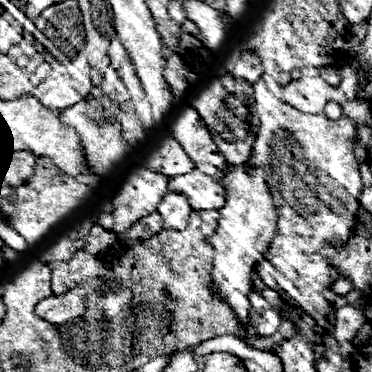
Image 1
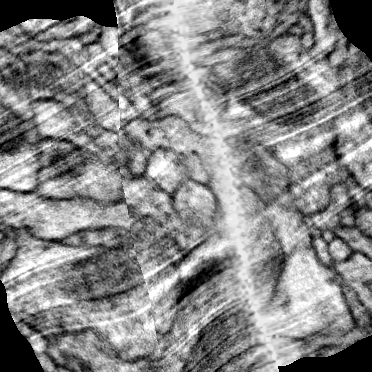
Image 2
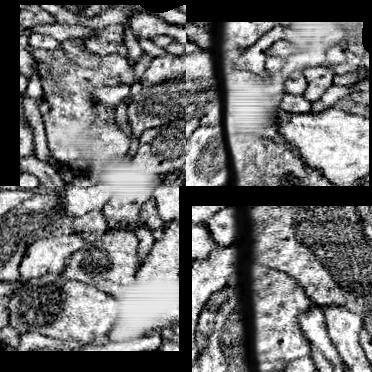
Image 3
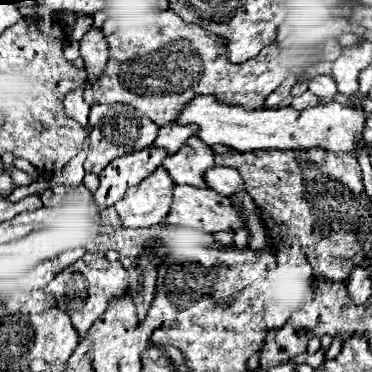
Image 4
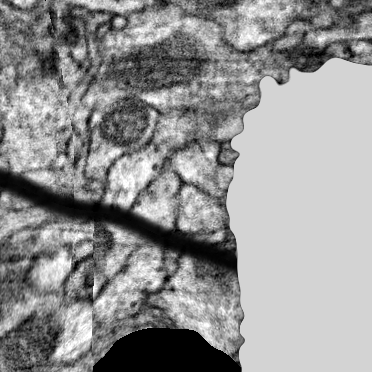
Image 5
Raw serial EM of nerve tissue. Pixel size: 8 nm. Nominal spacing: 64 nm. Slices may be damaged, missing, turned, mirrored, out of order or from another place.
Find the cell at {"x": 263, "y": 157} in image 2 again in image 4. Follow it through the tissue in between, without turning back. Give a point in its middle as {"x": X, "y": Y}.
{"x": 171, "y": 137}

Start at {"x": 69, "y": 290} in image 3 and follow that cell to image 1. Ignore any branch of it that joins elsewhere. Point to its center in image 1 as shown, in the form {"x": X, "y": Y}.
{"x": 60, "y": 31}

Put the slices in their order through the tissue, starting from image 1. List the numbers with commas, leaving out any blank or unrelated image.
1, 4, 5, 2, 3

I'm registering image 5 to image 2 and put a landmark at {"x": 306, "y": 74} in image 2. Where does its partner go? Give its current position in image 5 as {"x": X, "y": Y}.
{"x": 152, "y": 36}

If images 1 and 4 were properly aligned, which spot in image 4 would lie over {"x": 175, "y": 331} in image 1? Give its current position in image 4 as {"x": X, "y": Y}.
{"x": 344, "y": 183}

